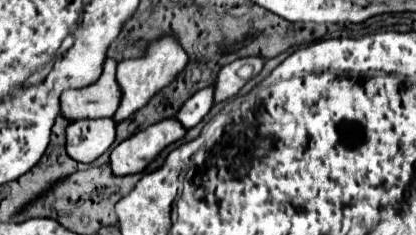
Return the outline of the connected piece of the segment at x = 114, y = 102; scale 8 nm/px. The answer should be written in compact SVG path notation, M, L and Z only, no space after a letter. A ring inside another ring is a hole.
M105 61L101 77L83 89L69 89L61 95L61 115L71 121L87 117L113 117L121 103L121 87L117 85L117 61Z

